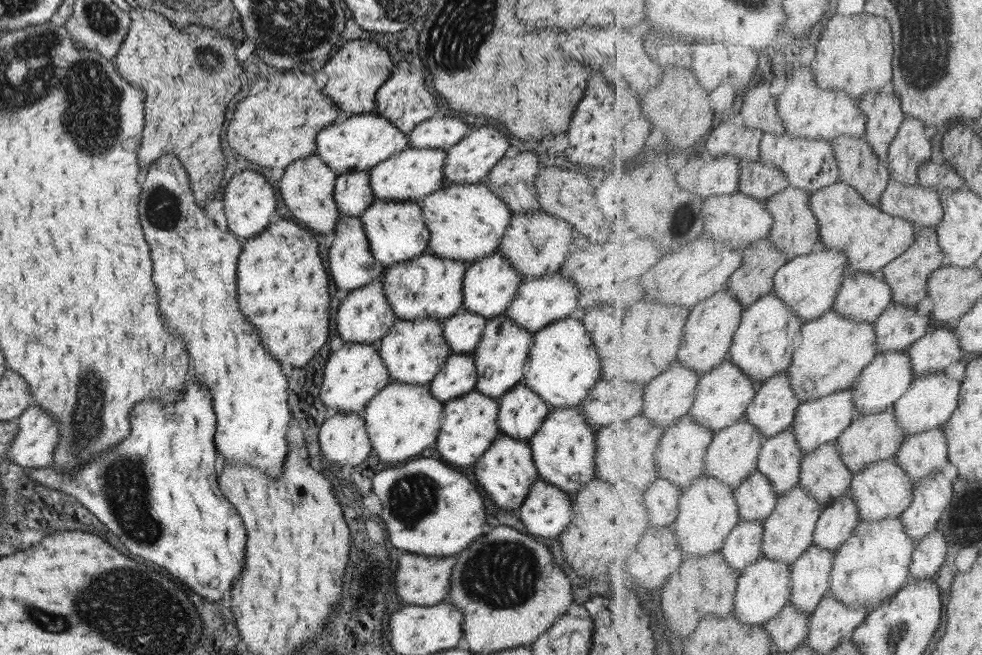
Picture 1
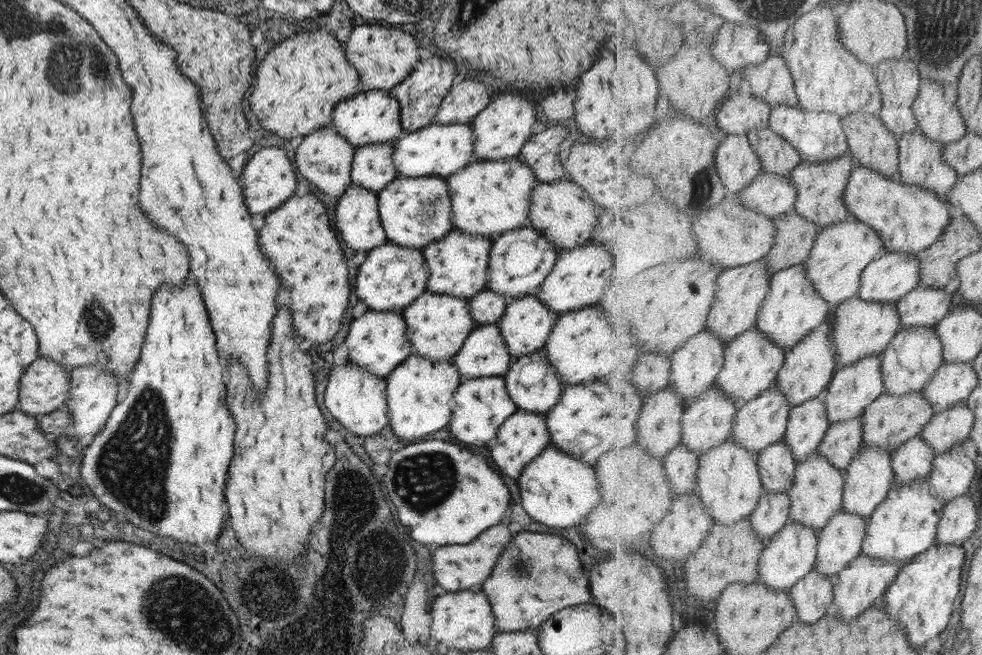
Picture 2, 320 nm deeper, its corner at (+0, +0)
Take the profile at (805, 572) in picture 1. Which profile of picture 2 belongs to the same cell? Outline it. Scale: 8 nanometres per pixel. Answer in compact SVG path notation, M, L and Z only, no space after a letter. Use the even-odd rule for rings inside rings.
M841 510L825 528L820 529L820 544L818 544L815 570L830 577L837 576L841 571L848 568L852 560L859 558L862 555L862 550L864 550L864 540L868 536L868 519L869 517Z

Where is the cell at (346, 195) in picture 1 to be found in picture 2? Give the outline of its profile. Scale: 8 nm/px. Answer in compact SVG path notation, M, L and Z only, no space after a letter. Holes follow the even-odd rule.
M395 141L364 144L354 149L350 168L350 184L376 192L385 188L396 176L392 152Z

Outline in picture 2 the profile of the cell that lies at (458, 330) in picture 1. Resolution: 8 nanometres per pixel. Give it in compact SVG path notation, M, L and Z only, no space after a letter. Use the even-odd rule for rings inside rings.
M483 288L476 292L468 301L469 314L475 322L475 326L496 323L504 313L508 300Z

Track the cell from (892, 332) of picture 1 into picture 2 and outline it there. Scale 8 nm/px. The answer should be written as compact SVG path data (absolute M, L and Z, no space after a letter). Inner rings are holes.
M919 286L897 301L903 328L934 327L953 309L952 288Z

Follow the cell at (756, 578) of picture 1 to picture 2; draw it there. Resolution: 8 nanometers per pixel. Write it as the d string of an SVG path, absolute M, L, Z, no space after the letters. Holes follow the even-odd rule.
M789 521L764 548L760 560L759 580L778 591L791 590L797 582L815 570L818 544L820 544L819 530L797 521Z

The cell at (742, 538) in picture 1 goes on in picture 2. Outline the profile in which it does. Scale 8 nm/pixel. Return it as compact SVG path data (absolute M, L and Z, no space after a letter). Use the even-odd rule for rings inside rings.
M789 493L767 494L760 498L758 507L749 516L753 528L768 545L773 536L791 520L792 498Z

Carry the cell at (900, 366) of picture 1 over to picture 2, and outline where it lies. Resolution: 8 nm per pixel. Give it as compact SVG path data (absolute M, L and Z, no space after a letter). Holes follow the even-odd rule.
M916 326L900 329L885 353L881 354L887 392L906 395L913 391L921 391L930 383L945 362L943 344L939 339L940 336L934 327Z

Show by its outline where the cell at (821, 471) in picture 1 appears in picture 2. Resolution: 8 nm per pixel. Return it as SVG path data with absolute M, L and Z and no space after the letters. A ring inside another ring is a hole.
M857 417L831 424L818 450L845 472L863 446L864 420L863 417Z

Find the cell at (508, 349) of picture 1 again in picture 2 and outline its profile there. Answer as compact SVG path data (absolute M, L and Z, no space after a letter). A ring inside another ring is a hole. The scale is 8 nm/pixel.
M533 294L508 301L496 324L509 356L515 360L540 351L557 317Z

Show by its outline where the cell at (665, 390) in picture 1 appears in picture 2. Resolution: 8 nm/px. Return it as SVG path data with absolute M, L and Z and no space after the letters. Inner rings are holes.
M705 330L692 336L686 345L681 347L672 357L672 375L670 384L685 401L687 398L698 398L709 389L712 389L717 382L718 376L725 364L726 342L717 333Z

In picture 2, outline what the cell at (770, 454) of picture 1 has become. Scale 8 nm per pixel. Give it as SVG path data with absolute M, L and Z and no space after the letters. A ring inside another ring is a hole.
M823 396L792 408L784 440L792 448L798 464L819 452L818 448L830 426L828 408Z

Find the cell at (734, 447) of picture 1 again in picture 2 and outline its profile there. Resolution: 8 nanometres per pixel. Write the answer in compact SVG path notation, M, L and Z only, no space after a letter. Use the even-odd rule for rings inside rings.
M775 384L770 389L763 391L756 399L747 401L740 406L731 438L759 455L768 446L784 439L791 411L792 404L790 400Z

